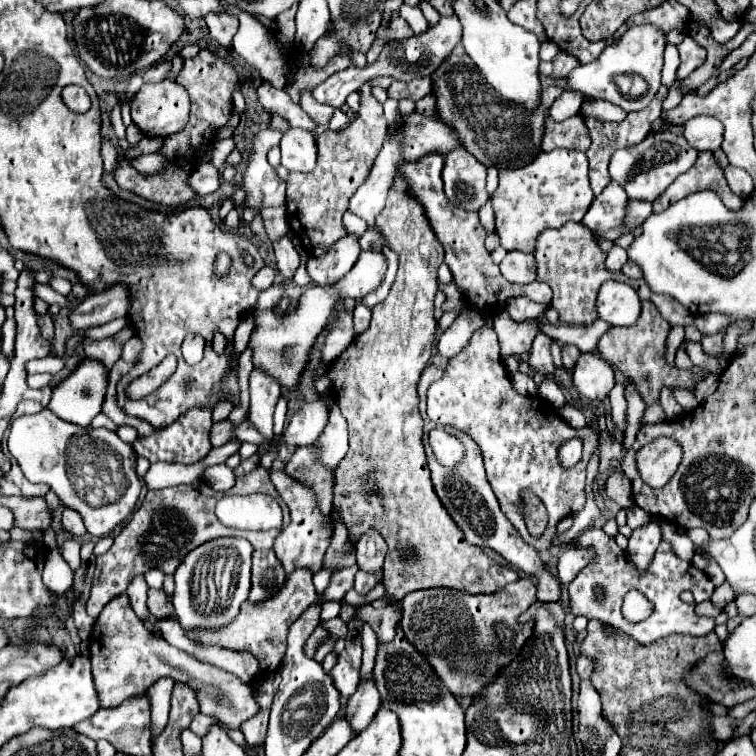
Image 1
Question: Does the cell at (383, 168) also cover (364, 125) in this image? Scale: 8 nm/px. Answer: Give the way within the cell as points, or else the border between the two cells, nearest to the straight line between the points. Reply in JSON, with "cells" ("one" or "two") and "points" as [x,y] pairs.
{"cells":"two","points":[[348,211],[351,198],[354,196],[357,188],[369,177],[375,158],[377,158],[377,154],[381,151],[382,145],[390,132]]}

